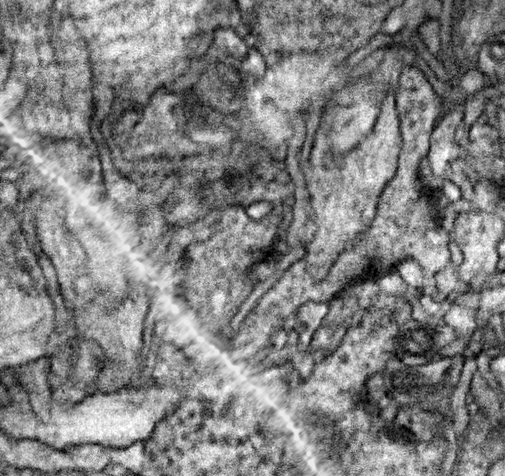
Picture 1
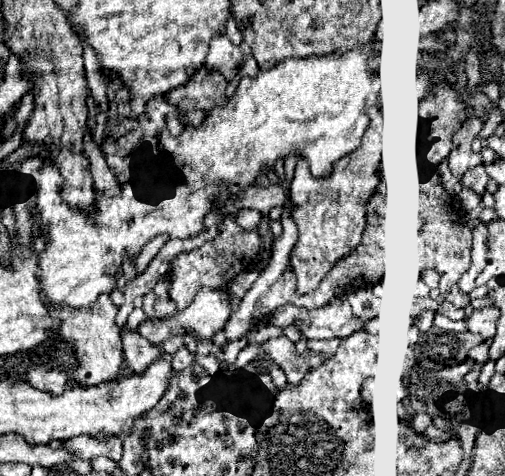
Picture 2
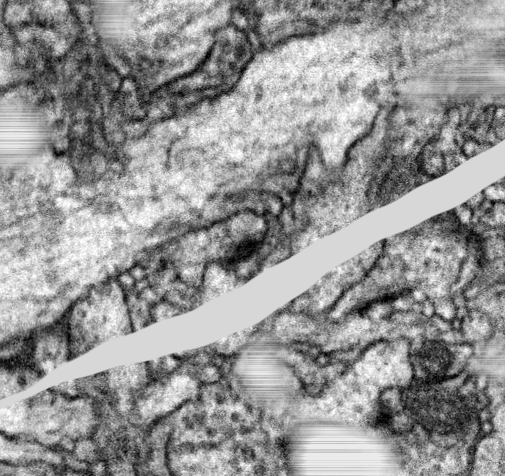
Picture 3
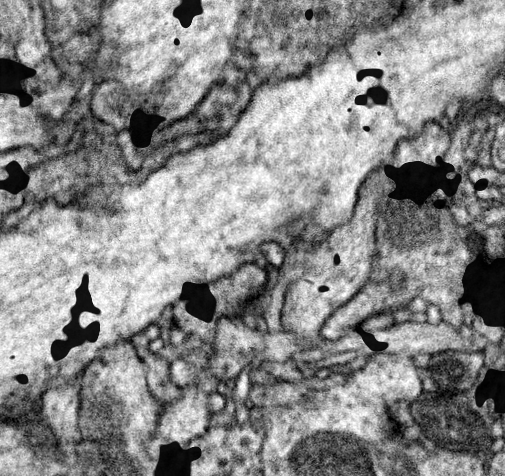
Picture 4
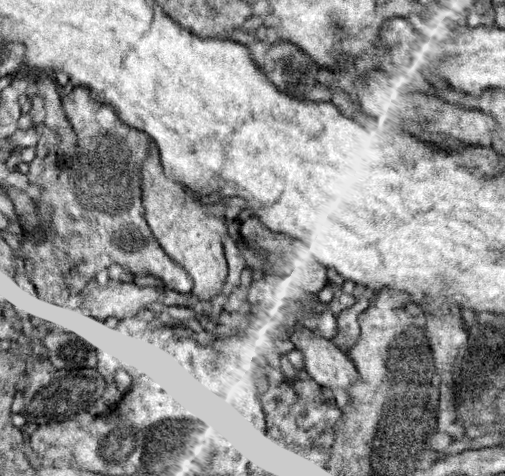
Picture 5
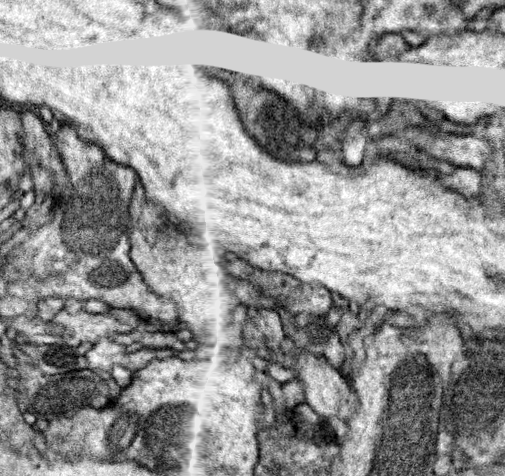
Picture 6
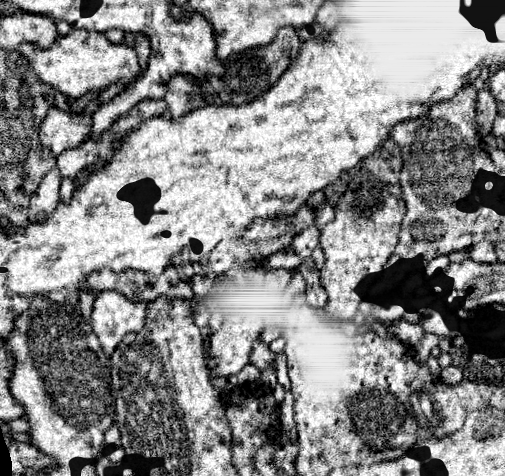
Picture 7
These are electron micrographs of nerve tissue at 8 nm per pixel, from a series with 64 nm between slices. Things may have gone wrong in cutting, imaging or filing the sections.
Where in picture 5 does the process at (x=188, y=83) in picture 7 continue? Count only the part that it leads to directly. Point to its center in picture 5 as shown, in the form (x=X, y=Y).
(x=376, y=91)

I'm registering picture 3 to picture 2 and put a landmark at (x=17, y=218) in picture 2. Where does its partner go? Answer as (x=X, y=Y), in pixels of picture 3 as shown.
(x=29, y=209)

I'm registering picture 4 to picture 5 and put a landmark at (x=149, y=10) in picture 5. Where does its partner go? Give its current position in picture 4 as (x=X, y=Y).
(x=350, y=44)

